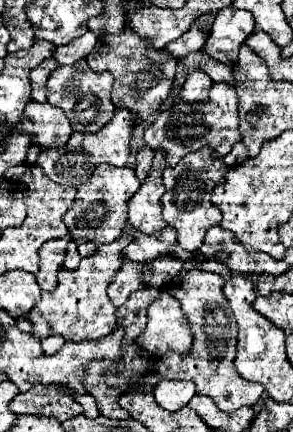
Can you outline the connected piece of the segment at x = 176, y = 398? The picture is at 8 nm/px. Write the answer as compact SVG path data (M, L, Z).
M162 380L154 390L156 402L168 412L176 412L184 408L194 394L196 394L194 384L182 380Z

